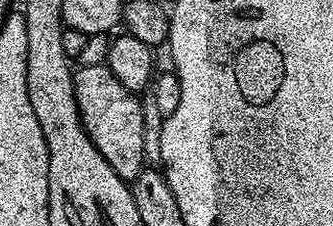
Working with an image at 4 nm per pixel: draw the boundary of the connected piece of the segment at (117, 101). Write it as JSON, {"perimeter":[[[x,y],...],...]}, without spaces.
{"perimeter":[[[106,64],[93,67],[79,66],[74,71],[75,99],[83,127],[89,132],[97,152],[109,160],[109,168],[126,183],[132,182],[145,168],[143,149],[147,146],[147,130],[143,127],[143,106],[136,95],[125,88],[109,72]]]}

